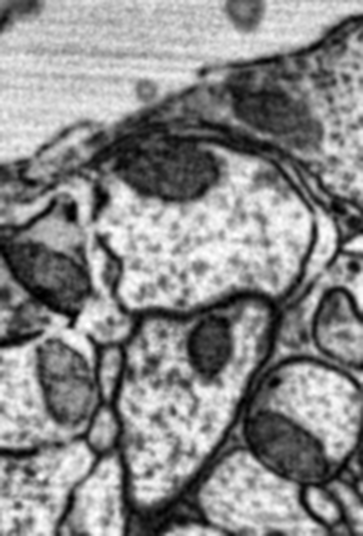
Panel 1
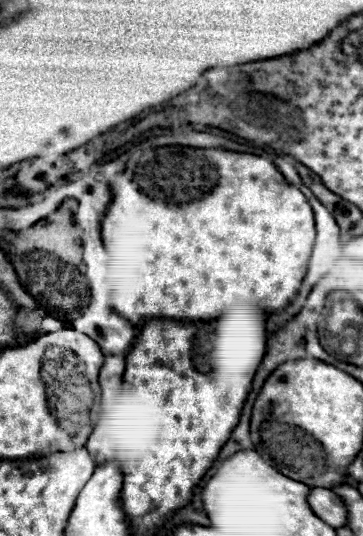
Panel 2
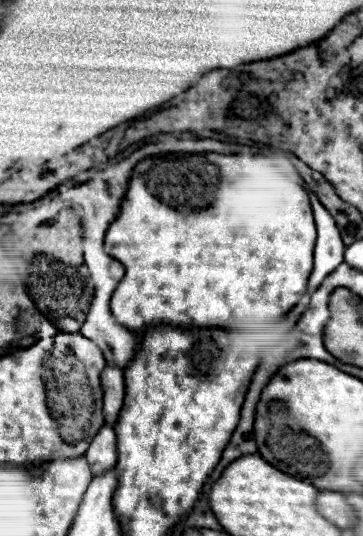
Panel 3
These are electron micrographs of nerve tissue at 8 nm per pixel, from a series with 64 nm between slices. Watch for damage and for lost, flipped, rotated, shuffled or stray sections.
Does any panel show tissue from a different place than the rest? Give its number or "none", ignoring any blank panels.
none

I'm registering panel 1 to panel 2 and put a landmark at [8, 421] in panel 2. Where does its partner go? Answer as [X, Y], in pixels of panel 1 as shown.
[8, 421]

